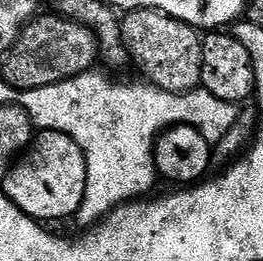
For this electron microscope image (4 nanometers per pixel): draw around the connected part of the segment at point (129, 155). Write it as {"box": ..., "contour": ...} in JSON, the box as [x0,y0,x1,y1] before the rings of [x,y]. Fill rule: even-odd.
{"box":[18,72,241,228],"contour":[[[88,72],[79,74],[57,84],[49,84],[45,88],[33,88],[22,91],[18,95],[18,105],[31,118],[32,123],[40,131],[56,130],[69,136],[81,148],[85,156],[85,196],[81,200],[79,210],[73,215],[83,228],[90,228],[102,222],[111,211],[125,202],[142,199],[152,193],[151,185],[157,182],[155,168],[155,140],[172,126],[188,126],[205,136],[209,143],[216,144],[233,126],[241,113],[240,107],[233,102],[217,100],[207,90],[196,88],[184,94],[165,92],[150,84],[130,86],[127,82],[110,82],[103,74]]]}

